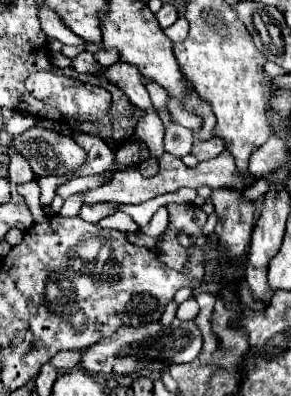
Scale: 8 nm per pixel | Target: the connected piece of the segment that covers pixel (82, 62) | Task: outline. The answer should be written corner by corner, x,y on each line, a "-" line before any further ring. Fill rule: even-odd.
80,52
76,58
72,58
72,68
76,72
86,72
86,74
92,74
92,72
102,72
104,68
98,66
94,62
94,56
90,52

